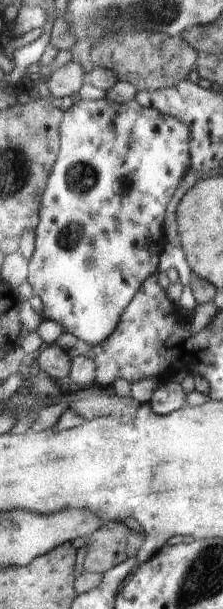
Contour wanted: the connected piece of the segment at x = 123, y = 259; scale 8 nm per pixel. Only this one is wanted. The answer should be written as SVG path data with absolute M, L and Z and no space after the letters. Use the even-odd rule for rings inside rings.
M108 98L99 100L79 100L66 111L64 121L60 122L60 153L48 176L44 193L41 197L39 209L38 229L35 231L36 251L28 262L29 272L27 281L33 289L33 295L38 296L44 304L47 319L62 325L64 331L78 337L90 345L104 342L112 335L120 323L129 303L136 297L137 291L144 285L149 275L158 269L158 259L162 247L166 243L164 232L164 211L170 203L174 191L178 189L180 181L192 166L192 155L188 149L190 127L184 125L172 116L160 113L156 108L148 108L136 103L136 99L118 105Z

